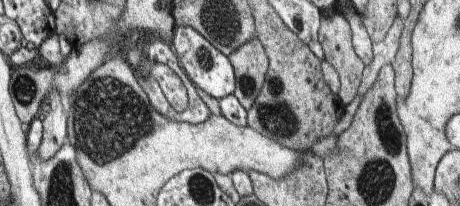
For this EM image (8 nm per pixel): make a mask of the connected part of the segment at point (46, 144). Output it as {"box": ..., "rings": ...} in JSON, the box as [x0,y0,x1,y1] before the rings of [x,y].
{"box":[37,90,67,161],"rings":[[[54,90],[47,96],[49,111],[42,114],[43,137],[37,154],[43,161],[50,159],[67,142],[67,103]]]}

